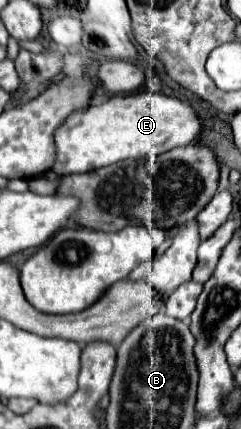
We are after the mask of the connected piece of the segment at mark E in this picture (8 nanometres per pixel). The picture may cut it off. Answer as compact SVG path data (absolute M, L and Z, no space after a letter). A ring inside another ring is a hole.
M155 92L111 96L107 102L71 112L67 120L55 130L55 164L57 176L89 172L127 158L155 158L175 146L187 146L197 140L201 132L195 110L177 98Z

